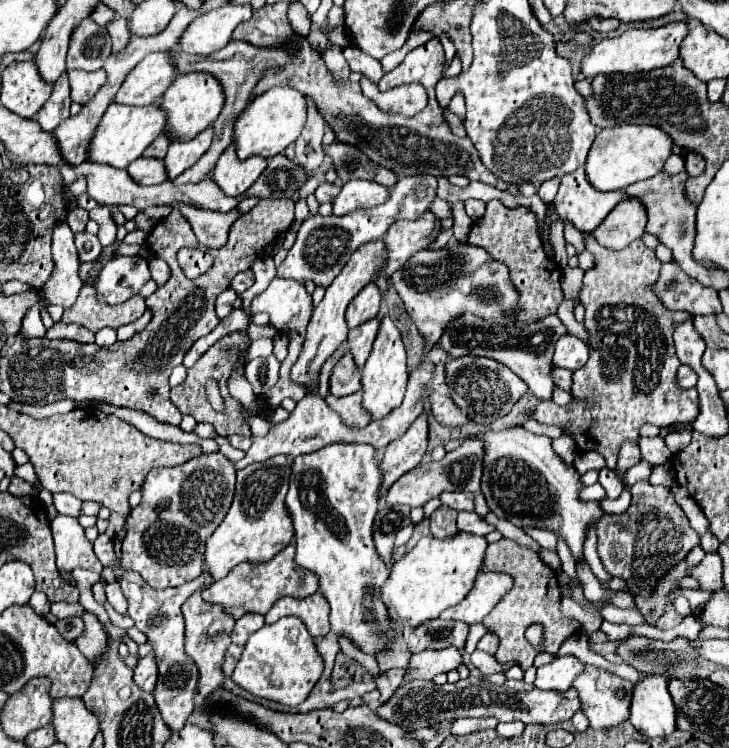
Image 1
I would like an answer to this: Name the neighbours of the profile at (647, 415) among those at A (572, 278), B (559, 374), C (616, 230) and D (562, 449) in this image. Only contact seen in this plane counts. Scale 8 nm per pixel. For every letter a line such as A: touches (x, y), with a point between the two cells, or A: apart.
A: touches (581, 284)
B: touches (572, 380)
C: touches (609, 248)
D: touches (573, 441)

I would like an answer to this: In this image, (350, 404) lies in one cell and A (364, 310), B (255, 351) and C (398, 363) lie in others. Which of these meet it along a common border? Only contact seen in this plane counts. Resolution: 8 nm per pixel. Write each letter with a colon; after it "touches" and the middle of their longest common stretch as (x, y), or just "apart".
A: apart
B: apart
C: touches (362, 405)

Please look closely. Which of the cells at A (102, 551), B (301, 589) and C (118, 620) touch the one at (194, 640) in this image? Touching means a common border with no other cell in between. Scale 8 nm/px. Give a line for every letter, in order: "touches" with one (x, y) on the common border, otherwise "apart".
A: touches (184, 638)
B: touches (217, 604)
C: apart

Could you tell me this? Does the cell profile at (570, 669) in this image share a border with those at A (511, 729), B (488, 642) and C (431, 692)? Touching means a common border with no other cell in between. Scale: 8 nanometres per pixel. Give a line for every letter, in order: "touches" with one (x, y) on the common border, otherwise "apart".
A: apart
B: apart
C: touches (552, 689)

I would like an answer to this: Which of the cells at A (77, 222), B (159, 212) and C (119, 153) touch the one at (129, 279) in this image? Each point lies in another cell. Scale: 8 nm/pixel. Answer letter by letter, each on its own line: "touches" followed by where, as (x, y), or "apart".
A: apart
B: apart
C: apart

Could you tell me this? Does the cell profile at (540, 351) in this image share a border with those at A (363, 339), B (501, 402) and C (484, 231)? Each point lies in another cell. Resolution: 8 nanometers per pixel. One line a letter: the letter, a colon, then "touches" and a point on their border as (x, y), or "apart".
A: apart
B: touches (497, 361)
C: touches (536, 321)

